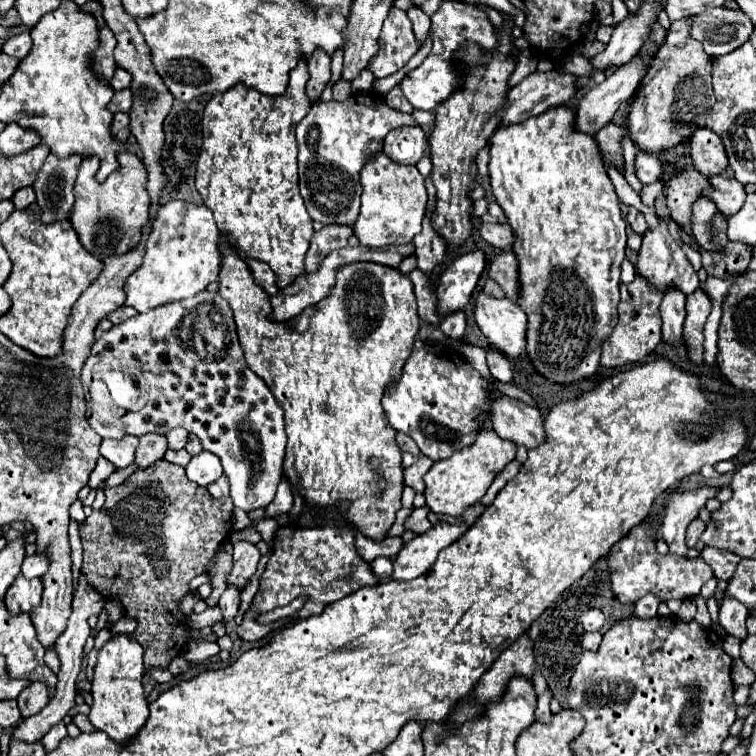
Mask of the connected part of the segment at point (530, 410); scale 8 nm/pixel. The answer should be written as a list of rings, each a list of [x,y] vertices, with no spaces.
[[[497,397],[489,409],[493,431],[513,441],[515,445],[523,445],[533,449],[545,441],[543,419],[533,405],[511,397]]]

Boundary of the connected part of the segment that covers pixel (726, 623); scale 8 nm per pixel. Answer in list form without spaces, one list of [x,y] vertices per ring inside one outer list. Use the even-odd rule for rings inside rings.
[[[727,595],[723,597],[723,603],[719,605],[719,623],[729,635],[735,635],[739,639],[747,637],[747,631],[745,631],[747,615],[749,611],[741,601],[735,601],[733,597],[727,597]]]

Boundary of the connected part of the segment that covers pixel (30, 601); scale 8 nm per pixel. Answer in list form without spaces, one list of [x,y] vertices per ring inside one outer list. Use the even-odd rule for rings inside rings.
[[[21,573],[17,581],[5,593],[5,605],[9,613],[29,613],[33,607],[39,605],[43,593],[41,579],[25,579]]]

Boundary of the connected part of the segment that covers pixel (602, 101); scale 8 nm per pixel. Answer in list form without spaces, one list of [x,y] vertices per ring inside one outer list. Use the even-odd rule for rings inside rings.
[[[633,57],[627,65],[619,67],[611,77],[607,77],[601,85],[595,85],[593,89],[589,89],[583,99],[579,101],[577,105],[577,111],[575,111],[575,125],[579,125],[579,133],[591,133],[591,135],[597,135],[599,129],[603,129],[605,125],[609,125],[613,121],[613,115],[617,113],[617,109],[627,103],[631,99],[631,95],[635,93],[637,89],[637,83],[641,83],[641,79],[645,77],[647,73],[647,65],[643,65],[641,57]]]

